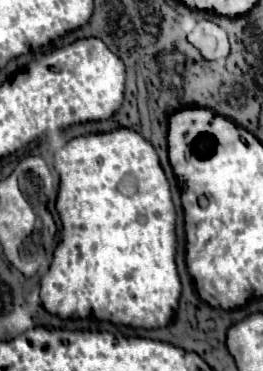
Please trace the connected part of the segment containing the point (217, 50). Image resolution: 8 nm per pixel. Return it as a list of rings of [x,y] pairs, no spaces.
[[[210,20],[196,22],[194,30],[188,34],[188,42],[192,46],[196,46],[206,60],[226,58],[228,52],[230,52],[226,32],[218,24],[214,24]]]

